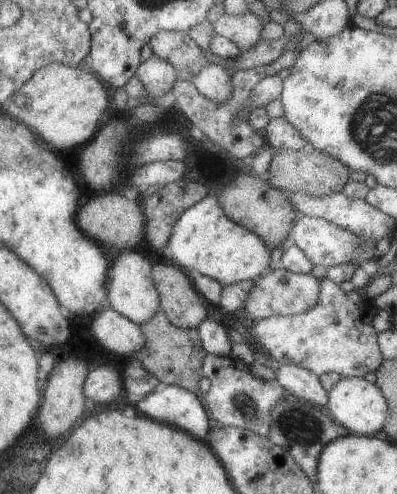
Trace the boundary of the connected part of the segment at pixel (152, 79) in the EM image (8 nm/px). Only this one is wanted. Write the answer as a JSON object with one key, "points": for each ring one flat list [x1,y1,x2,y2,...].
{"points":[[154,55,140,63,135,74,145,87,144,96,161,97,174,88,176,73,169,62]]}

